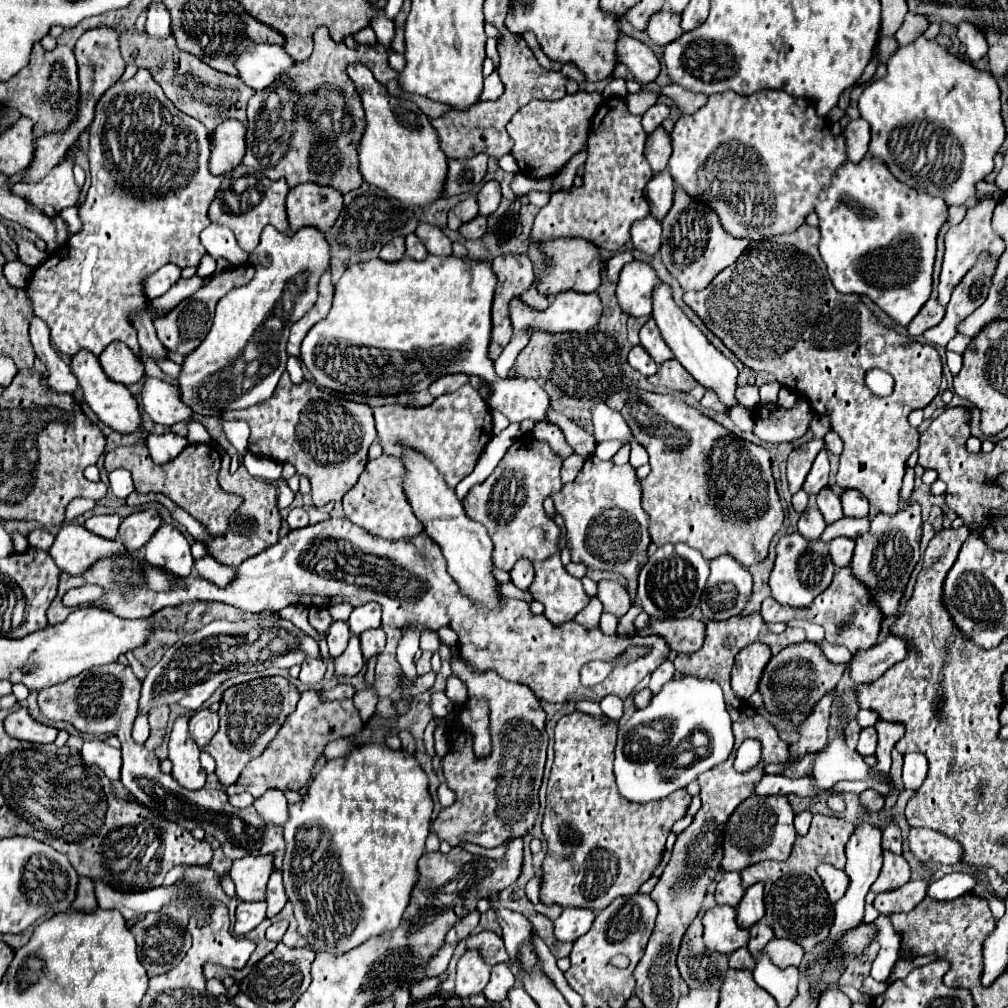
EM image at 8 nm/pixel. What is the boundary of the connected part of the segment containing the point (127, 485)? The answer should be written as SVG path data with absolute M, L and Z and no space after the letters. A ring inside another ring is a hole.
M113 470L109 474L109 482L111 482L111 490L117 498L127 498L133 492L133 480L131 480L129 470Z

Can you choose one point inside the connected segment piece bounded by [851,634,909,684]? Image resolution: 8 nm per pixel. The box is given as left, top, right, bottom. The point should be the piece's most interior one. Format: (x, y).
(869, 664)

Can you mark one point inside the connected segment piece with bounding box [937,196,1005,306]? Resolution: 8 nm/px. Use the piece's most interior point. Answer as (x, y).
(964, 243)

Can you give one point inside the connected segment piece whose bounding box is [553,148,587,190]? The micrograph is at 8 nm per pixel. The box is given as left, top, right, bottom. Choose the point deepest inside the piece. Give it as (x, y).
(564, 180)

